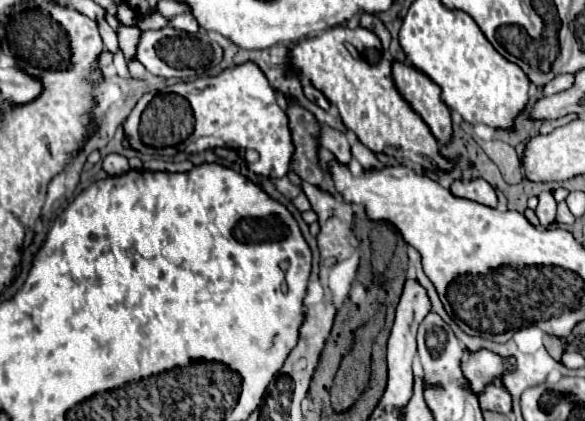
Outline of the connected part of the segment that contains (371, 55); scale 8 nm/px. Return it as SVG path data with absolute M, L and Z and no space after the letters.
M360 25L356 29L332 27L320 37L302 39L292 45L286 59L300 77L306 77L332 105L338 107L342 123L374 153L408 157L432 171L446 171L452 167L450 161L440 157L438 143L428 125L424 125L418 113L414 113L400 97L392 81L390 61L382 57L382 43L370 29Z

